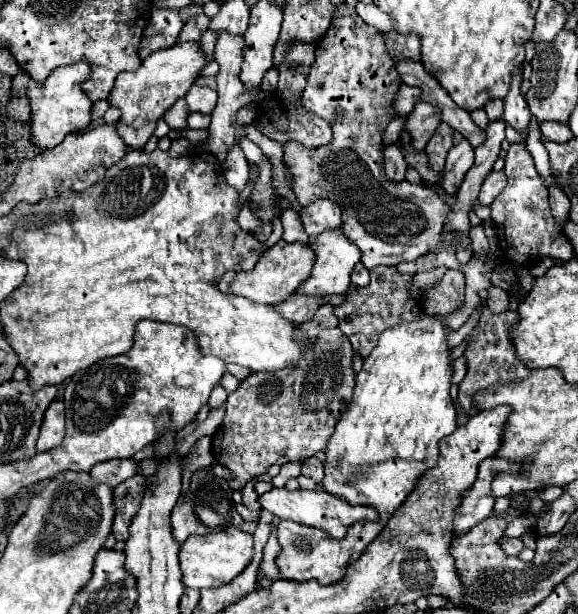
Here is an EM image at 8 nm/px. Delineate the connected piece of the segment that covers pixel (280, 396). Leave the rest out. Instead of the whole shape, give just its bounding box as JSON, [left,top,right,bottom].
[212,328,354,490]

